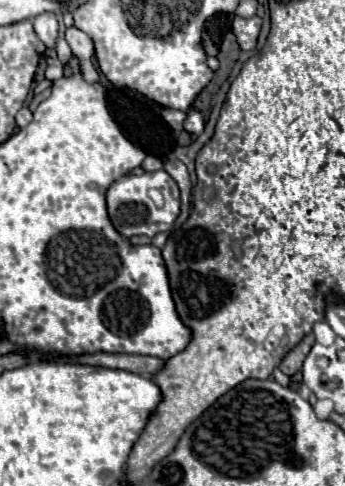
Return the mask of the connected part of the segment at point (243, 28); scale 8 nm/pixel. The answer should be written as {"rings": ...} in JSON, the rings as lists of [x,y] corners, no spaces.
{"rings":[[[234,17],[232,31],[234,31],[234,35],[236,35],[238,45],[240,45],[242,51],[250,51],[250,49],[256,47],[260,25],[262,25],[262,19],[260,17],[250,17],[250,19]]]}

